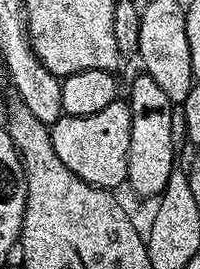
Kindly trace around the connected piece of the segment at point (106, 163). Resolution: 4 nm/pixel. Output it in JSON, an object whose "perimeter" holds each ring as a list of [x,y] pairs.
{"perimeter":[[[126,101],[111,103],[106,109],[98,109],[98,113],[86,117],[62,114],[50,130],[54,153],[58,153],[62,165],[66,165],[70,173],[95,187],[117,189],[125,186],[130,157],[130,105]]]}

